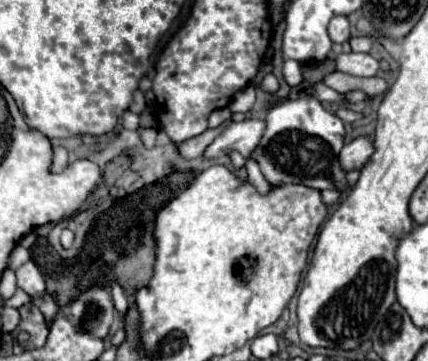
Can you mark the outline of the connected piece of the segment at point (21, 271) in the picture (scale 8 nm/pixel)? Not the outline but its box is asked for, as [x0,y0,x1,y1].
[16,260,51,298]

